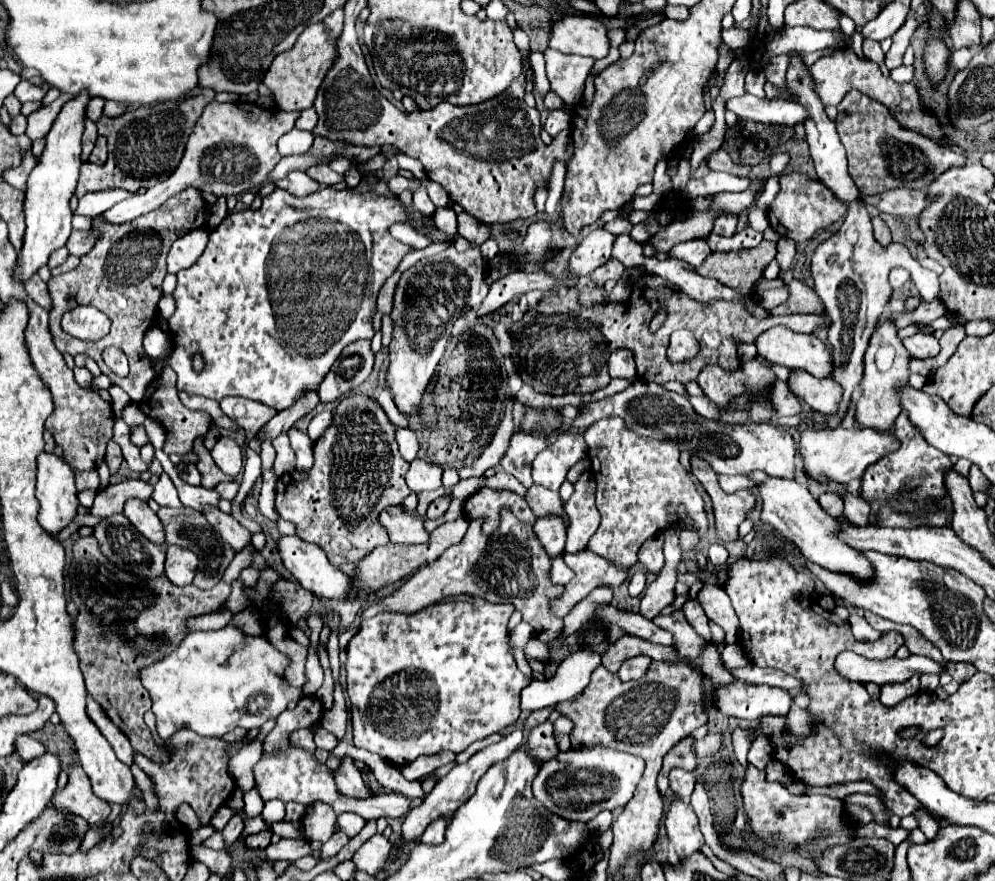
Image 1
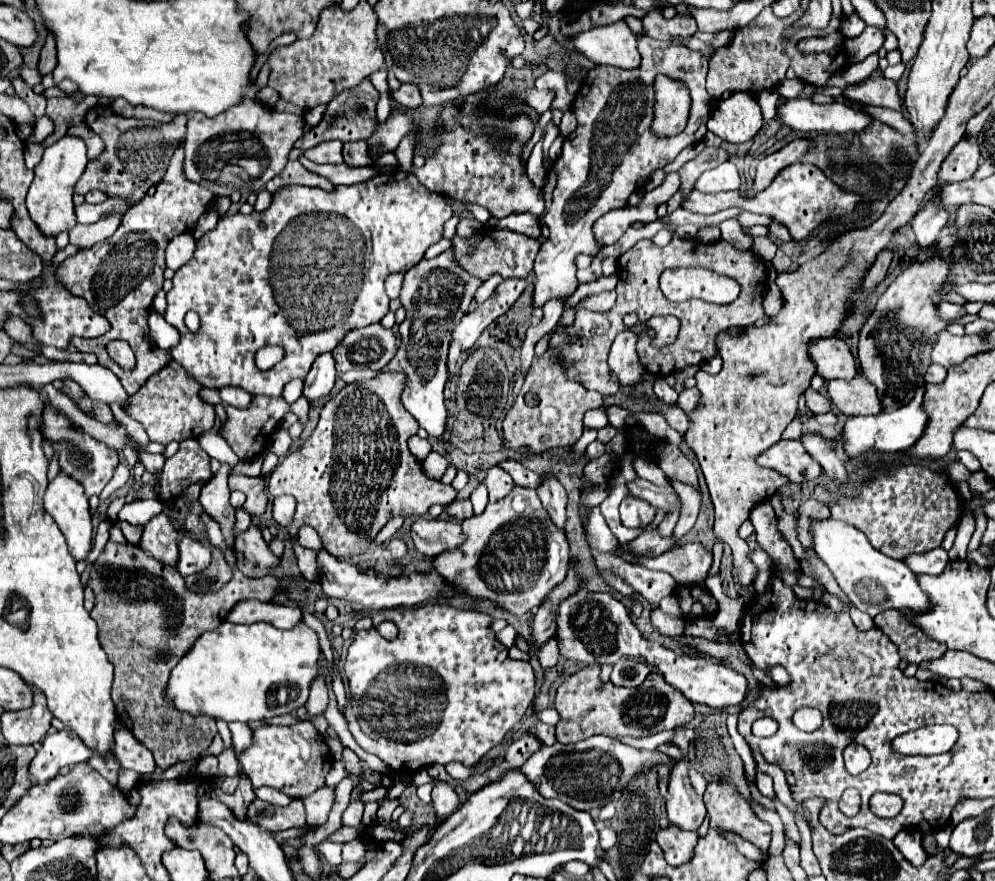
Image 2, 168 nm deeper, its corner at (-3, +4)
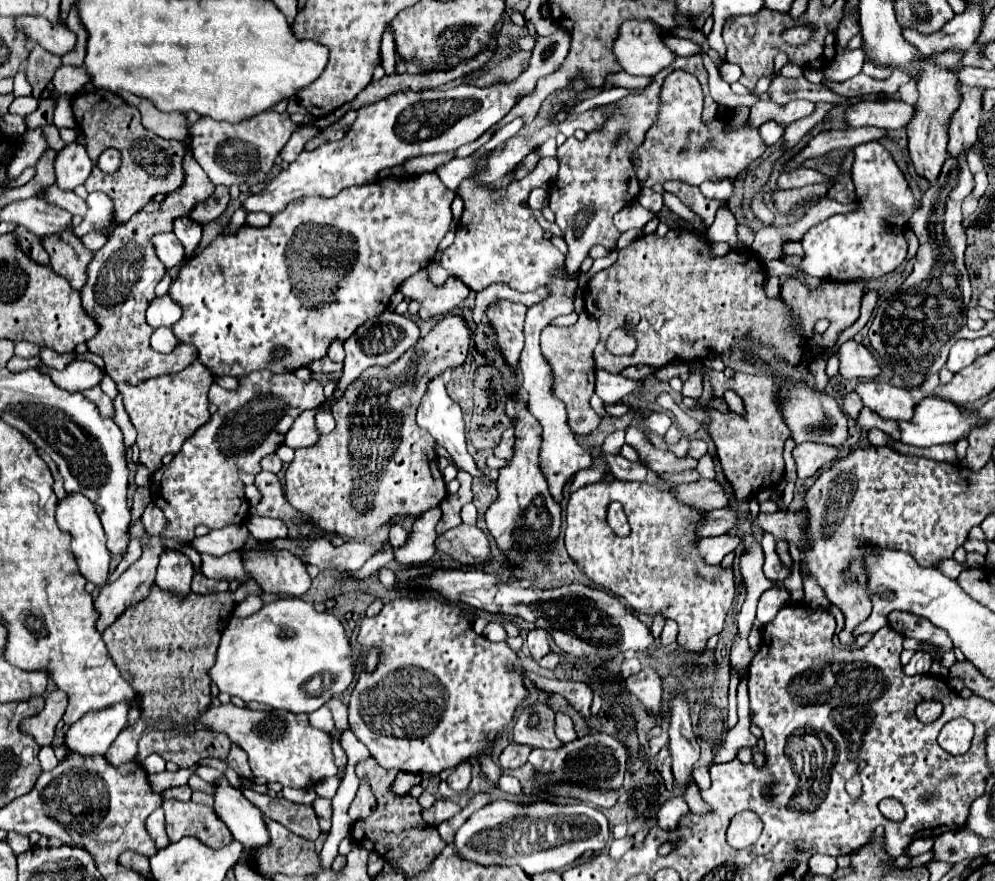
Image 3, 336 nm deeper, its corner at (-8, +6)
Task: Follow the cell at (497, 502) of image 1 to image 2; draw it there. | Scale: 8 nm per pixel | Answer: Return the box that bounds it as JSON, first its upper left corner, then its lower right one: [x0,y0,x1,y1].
[485,466,515,502]

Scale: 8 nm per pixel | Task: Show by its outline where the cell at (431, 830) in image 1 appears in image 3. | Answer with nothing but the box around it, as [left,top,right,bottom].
[448,762,470,792]

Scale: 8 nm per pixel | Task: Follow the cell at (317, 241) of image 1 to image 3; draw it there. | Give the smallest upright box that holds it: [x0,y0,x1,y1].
[170,172,454,376]

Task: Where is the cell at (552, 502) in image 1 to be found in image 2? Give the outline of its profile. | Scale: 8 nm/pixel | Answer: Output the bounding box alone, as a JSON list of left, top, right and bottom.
[499,458,541,488]

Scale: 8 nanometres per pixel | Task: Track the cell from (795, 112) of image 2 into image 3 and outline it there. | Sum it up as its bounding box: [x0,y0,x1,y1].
[846,100,914,130]

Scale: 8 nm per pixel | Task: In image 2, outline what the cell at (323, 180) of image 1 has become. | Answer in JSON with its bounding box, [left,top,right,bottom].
[305,140,343,164]

